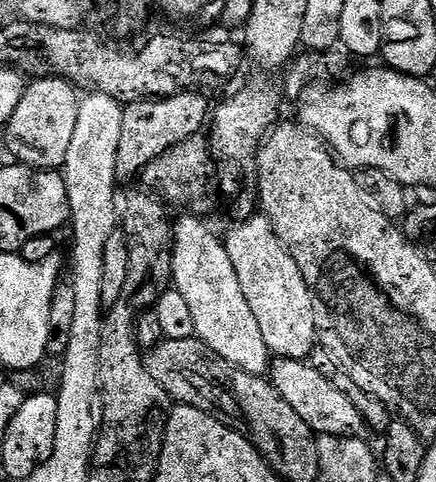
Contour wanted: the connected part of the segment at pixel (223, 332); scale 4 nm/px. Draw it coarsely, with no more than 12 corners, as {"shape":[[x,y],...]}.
{"shape":[[197,218],[173,227],[172,285],[195,335],[265,376],[271,355],[224,241]]}

